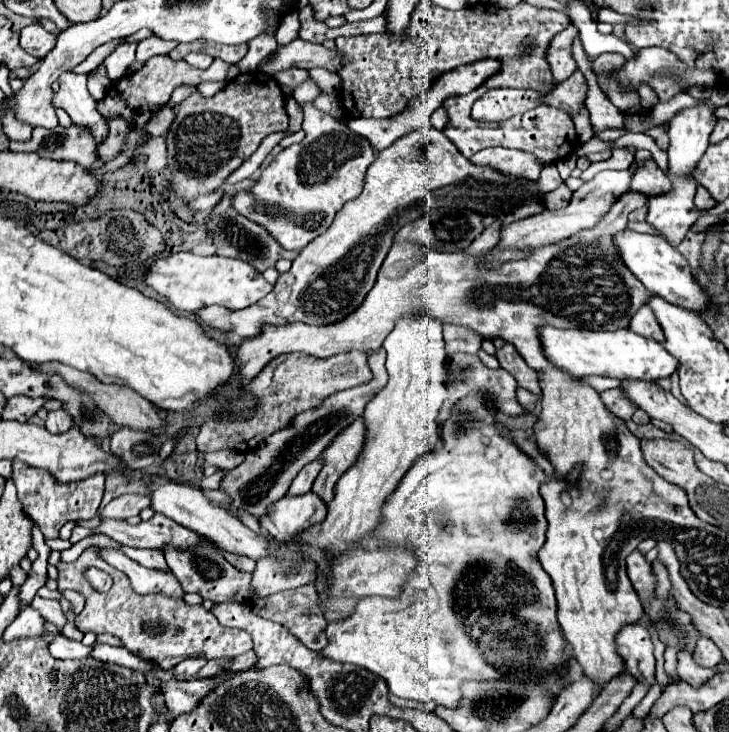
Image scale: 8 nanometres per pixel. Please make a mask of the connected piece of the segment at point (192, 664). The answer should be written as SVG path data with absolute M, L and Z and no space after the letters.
M188 659L188 661L182 661L176 667L172 667L172 673L174 675L196 675L204 665L206 665L204 659Z

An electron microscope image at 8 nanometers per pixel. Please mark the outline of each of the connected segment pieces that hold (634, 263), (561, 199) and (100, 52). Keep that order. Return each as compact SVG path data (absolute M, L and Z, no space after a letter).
M626 229L624 233L622 231L616 233L612 241L614 241L614 247L620 251L620 259L624 261L624 265L632 271L632 275L636 275L640 283L644 283L644 287L650 293L662 295L666 301L676 303L696 313L702 313L708 309L706 295L702 293L702 287L694 283L690 265L666 239L656 237L656 235L642 235L632 229Z
M562 185L556 191L546 193L542 199L544 199L546 209L562 209L562 207L566 207L570 203L570 197L572 197L572 191L566 185Z
M114 39L98 48L96 48L82 63L76 66L72 71L80 74L88 74L94 70L103 60L112 53L116 47L124 43L124 39Z

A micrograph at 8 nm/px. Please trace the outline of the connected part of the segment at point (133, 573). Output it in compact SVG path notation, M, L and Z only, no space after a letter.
M100 549L104 561L120 571L124 571L132 583L132 589L140 595L168 595L172 599L182 599L184 591L178 583L178 579L172 573L156 571L156 569L146 569L138 565L136 561L128 559L122 551L116 549Z

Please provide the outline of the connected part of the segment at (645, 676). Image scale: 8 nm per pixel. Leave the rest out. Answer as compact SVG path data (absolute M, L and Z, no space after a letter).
M640 623L624 625L616 635L616 651L624 659L624 667L630 675L648 685L654 683L654 655L646 627Z

